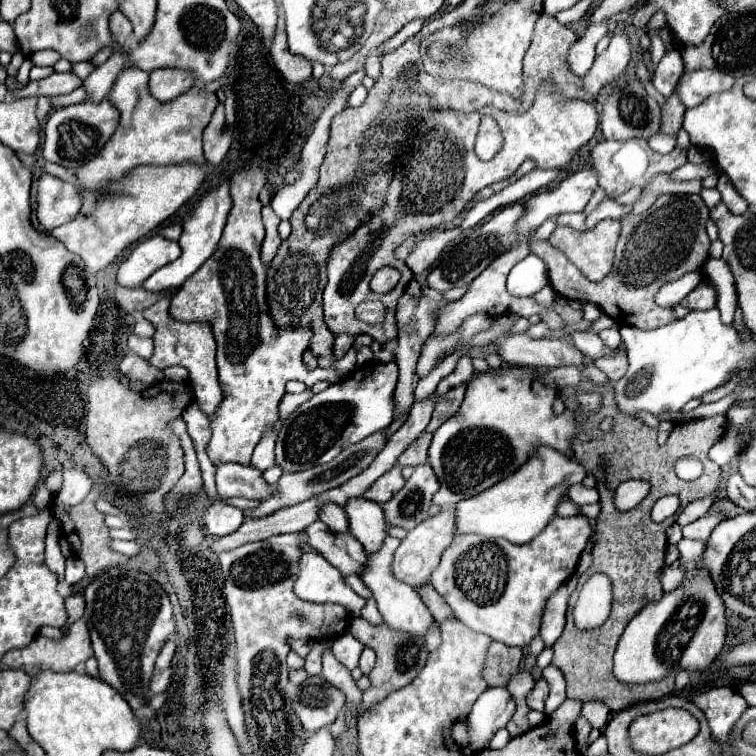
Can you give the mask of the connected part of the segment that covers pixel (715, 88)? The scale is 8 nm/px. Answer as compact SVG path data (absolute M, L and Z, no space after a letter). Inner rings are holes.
M690 71L680 79L680 99L686 107L696 107L710 95L730 91L734 87L734 77L724 71Z

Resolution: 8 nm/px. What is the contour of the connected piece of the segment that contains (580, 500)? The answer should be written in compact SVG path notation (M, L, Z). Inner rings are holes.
M572 485L570 487L570 497L576 505L586 505L586 503L598 503L598 491L596 489L586 489L582 485Z

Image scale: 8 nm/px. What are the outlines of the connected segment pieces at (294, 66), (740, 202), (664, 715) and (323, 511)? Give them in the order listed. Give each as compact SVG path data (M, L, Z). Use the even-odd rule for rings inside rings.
M282 17L278 19L278 25L276 25L274 41L272 41L272 47L270 47L270 57L272 57L274 65L276 65L276 69L278 69L278 71L284 75L284 79L288 79L290 83L302 83L302 81L306 81L306 79L312 75L310 63L308 63L304 57L294 55L294 53L288 51Z
M720 175L720 181L718 181L718 187L716 187L720 193L722 193L722 203L734 213L734 215L742 215L748 211L748 205L746 205L746 199L734 189L734 185L730 183L730 179L726 175Z
M664 709L638 717L630 729L630 745L642 755L662 755L694 739L698 721L684 709Z
M328 503L324 507L320 507L320 515L318 515L320 521L324 521L332 531L346 531L348 529L348 519L344 515L344 509L336 503Z

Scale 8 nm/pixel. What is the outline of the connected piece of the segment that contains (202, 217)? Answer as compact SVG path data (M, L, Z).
M222 181L218 189L208 193L194 207L194 211L184 217L184 225L182 225L184 231L182 231L182 237L180 237L182 255L176 261L172 261L172 263L164 265L162 269L158 269L154 275L150 275L144 281L144 287L148 291L162 291L162 289L170 289L170 287L180 287L194 271L198 271L200 265L216 251L216 245L218 245L222 229L224 229L224 219L230 211L230 205L232 205L232 199L230 199L230 191L228 191L228 181Z

